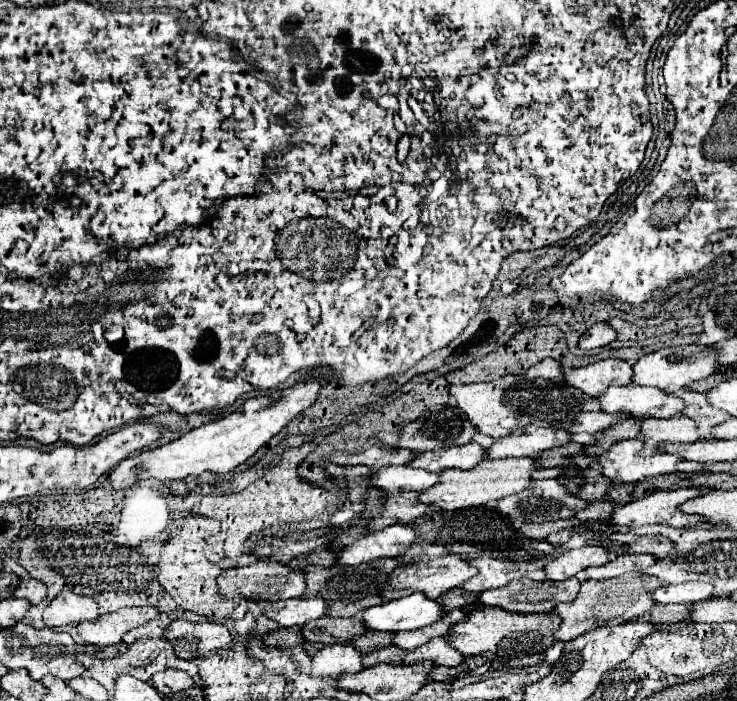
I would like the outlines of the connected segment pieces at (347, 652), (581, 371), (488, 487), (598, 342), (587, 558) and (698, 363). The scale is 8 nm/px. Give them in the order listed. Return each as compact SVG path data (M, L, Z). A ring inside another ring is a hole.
M325 645L313 655L313 677L337 677L341 673L357 673L363 669L361 653L351 645Z
M605 359L587 367L579 367L563 373L567 385L581 389L583 393L595 397L611 385L631 383L631 365L621 359Z
M485 459L469 471L447 469L441 471L439 481L431 489L419 493L419 501L427 505L435 505L443 511L481 507L501 497L519 493L523 487L527 487L527 483L531 483L531 471L535 471L533 459Z
M595 323L589 331L585 331L579 339L579 349L599 349L607 347L611 341L617 339L615 329L609 323Z
M585 545L579 549L569 549L569 551L561 553L557 559L549 561L545 565L545 575L551 581L563 581L563 579L577 575L579 571L583 571L587 567L603 565L607 561L609 561L609 555L607 555L605 547Z
M677 345L677 347L665 347L655 353L643 355L633 365L633 383L635 385L651 385L657 389L681 389L689 385L691 381L705 379L711 373L715 373L719 365L715 363L715 351L705 345Z

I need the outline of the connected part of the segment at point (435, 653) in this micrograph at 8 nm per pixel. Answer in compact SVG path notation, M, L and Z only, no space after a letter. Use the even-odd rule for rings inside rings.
M435 637L431 641L427 641L425 645L409 651L401 663L403 665L411 665L417 659L425 659L431 661L433 665L443 665L443 667L457 667L459 663L463 663L465 657L461 657L453 647L447 647L447 643L443 643L443 637Z

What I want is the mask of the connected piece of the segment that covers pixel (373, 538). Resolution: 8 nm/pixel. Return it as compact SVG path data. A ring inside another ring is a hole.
M391 525L365 535L345 549L339 551L335 559L339 565L361 565L367 561L383 559L383 557L397 557L415 541L415 531L409 525Z

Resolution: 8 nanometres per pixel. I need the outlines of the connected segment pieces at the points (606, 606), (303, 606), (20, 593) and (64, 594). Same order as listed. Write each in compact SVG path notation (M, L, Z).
M627 573L627 575L619 575L613 579L603 579L603 581L585 581L577 593L577 599L571 603L559 603L559 607L555 605L555 611L561 617L561 625L559 629L553 633L553 637L557 641L571 641L587 631L593 631L597 627L607 627L607 625L619 625L619 623L627 623L633 617L649 611L651 607L655 607L657 603L651 603L651 591L655 591L657 587L661 587L659 579L649 577L649 575L641 575L641 573Z
M319 597L311 599L285 599L285 601L275 601L263 607L263 615L275 621L279 627L295 627L303 625L307 621L319 619L325 615L327 601Z
M27 579L27 581L19 581L17 589L13 591L13 597L17 599L27 599L31 605L37 605L39 601L43 601L47 595L47 587L37 581L37 579Z
M61 591L43 611L43 623L47 627L75 625L79 621L91 621L99 617L99 605L85 595L73 591Z

